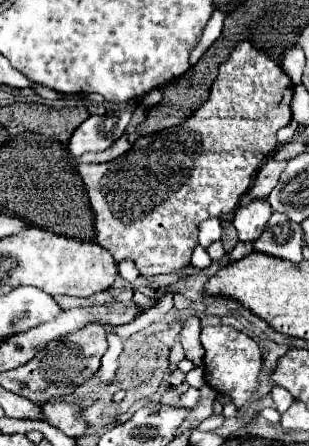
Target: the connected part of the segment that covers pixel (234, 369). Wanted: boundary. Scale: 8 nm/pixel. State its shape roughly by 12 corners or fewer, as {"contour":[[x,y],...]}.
{"contour":[[227,325],[205,327],[205,379],[237,409],[259,385],[261,347]]}

